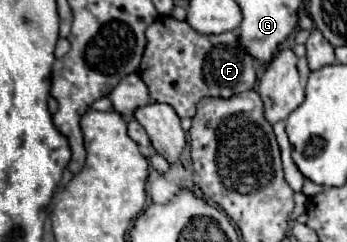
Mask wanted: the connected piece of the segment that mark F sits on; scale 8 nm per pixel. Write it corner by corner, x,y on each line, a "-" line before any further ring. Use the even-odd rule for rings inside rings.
159,16
153,24
149,24
145,36
147,46
139,66
139,76
149,88
149,96
157,102
171,104
181,118
193,116
201,98
231,98
239,92
251,90
255,84
255,60
239,48
235,32
201,36
187,22
179,22
171,16

